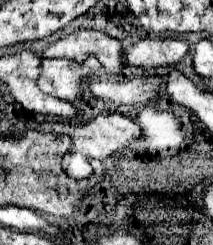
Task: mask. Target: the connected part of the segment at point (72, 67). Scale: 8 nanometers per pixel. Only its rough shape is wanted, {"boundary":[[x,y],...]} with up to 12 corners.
{"boundary":[[42,59],[38,87],[84,113],[84,81],[102,65]]}

